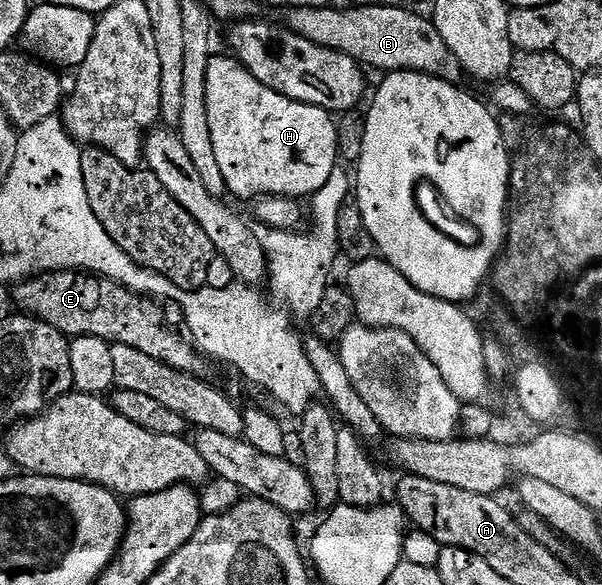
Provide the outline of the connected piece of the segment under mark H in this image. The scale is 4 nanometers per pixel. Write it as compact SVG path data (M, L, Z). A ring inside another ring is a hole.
M212 57L209 61L209 73L205 77L205 105L209 105L209 134L213 137L213 149L217 156L217 166L221 169L221 177L225 177L225 185L228 192L232 196L235 194L239 199L258 201L265 195L280 195L286 199L296 201L303 201L303 198L306 200L308 197L317 194L318 190L325 185L325 181L329 180L329 175L333 173L340 162L339 150L337 149L336 120L333 118L332 112L320 107L314 107L308 103L298 103L273 89L263 87L261 81L257 81L257 77L253 77L253 73L249 73L249 69L245 69L239 64L239 60L234 57L228 57L228 59Z

